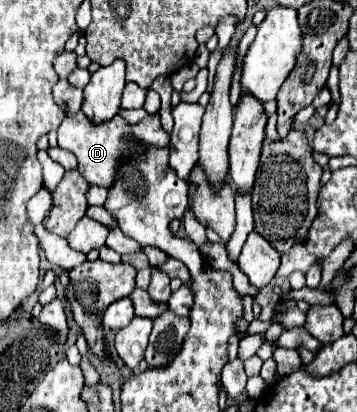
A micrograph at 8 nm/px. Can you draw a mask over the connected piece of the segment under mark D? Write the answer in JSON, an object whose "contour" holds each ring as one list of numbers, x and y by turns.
{"contour":[[83,112,67,114,65,120,59,126,59,148,75,154,77,158,77,170,87,178,89,184,111,188,115,184,115,174,119,170,119,164,133,158,139,152,147,152,147,148,157,146,165,148,169,144,169,134,161,128,159,114,147,116,139,120,137,124,129,124,123,116,115,116,109,122,91,124]]}

